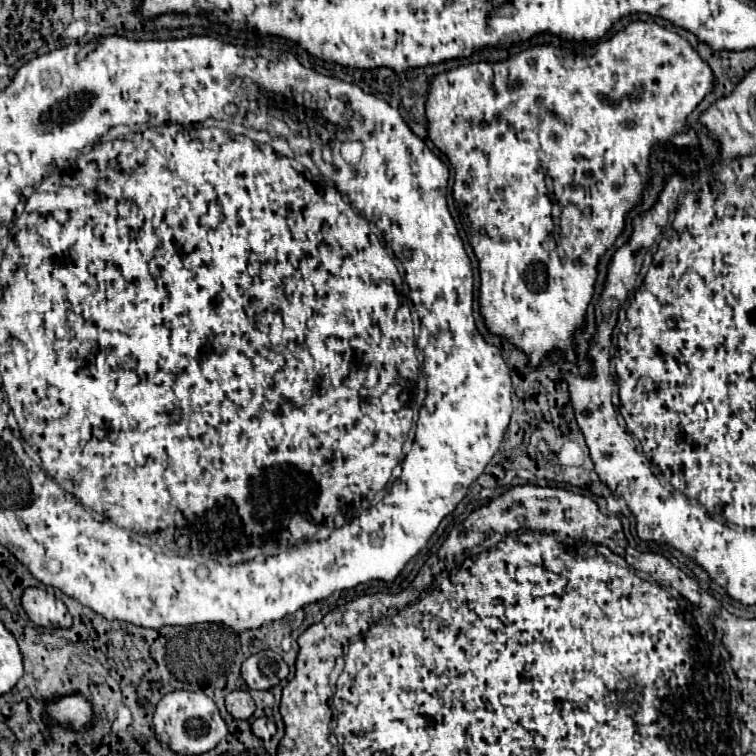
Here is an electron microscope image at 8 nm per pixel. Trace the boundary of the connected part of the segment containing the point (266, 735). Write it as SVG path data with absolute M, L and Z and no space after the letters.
M256 718L252 720L252 732L260 738L260 740L270 740L276 732L276 726L270 718Z

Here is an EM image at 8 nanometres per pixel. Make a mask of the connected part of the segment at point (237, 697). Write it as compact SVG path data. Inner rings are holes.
M234 690L226 696L226 710L236 720L250 720L254 714L254 700L246 690Z

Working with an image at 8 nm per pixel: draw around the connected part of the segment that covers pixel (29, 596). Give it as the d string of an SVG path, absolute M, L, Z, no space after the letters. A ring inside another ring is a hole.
M26 588L22 594L22 608L38 626L72 628L72 614L64 606L64 602L44 588Z

